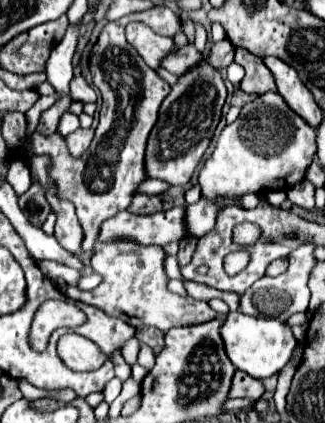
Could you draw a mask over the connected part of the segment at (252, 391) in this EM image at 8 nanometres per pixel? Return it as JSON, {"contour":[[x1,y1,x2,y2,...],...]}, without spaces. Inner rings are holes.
{"contour":[[237,370,233,377,233,387,229,391,229,397,249,397,249,399,261,399,263,395,263,383,245,375,243,371]]}

